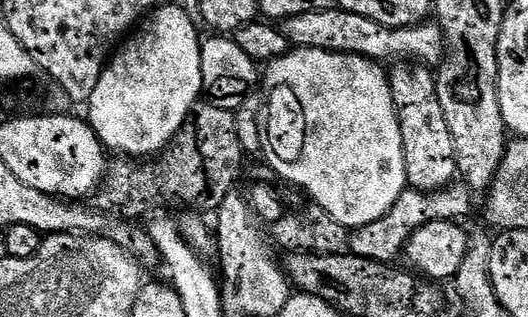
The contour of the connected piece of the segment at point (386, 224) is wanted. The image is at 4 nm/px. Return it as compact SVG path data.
M455 185L453 188L439 189L433 192L423 192L407 188L398 197L396 204L380 220L367 226L357 227L350 235L350 251L374 261L393 263L397 254L405 251L407 242L417 230L429 222L449 222L462 220L470 210L470 194L464 187Z

